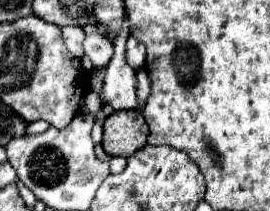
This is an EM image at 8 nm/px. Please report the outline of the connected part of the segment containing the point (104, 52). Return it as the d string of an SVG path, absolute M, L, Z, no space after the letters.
M94 24L84 26L84 32L86 32L86 40L84 40L86 56L92 60L92 64L98 70L106 68L112 54L114 54L114 44L110 42L110 38L102 38L98 28L94 28Z

